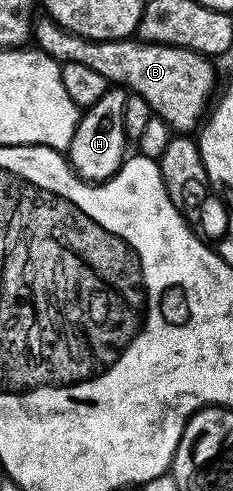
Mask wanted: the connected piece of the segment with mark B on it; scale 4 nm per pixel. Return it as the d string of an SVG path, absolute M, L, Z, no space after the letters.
M47 16L35 19L34 42L43 54L48 54L55 62L87 64L94 68L94 72L106 76L109 84L127 88L132 94L142 96L142 100L150 104L153 115L161 118L173 132L192 132L201 125L202 115L206 110L204 101L216 86L213 59L186 48L159 46L132 38L101 42L90 40L83 38L81 34L71 34Z

